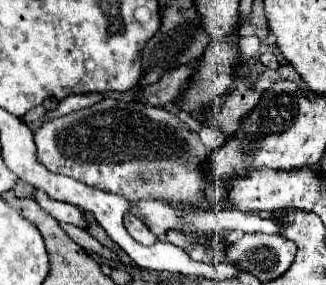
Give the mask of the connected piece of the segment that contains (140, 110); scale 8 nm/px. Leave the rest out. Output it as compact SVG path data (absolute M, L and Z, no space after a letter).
M103 99L93 107L73 111L63 117L55 117L43 123L35 131L37 155L51 173L61 173L73 179L79 179L101 191L117 193L129 201L141 199L159 199L159 201L177 201L177 203L201 203L201 191L205 189L205 163L211 157L211 151L201 143L195 131L185 127L181 119L161 107L149 107L143 103L123 103L115 99Z

